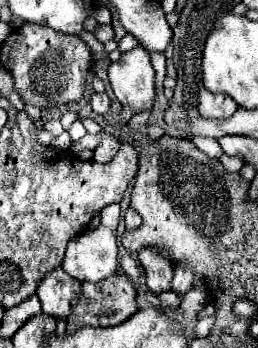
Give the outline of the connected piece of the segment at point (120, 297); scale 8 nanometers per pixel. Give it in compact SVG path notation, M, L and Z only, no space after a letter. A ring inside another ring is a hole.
M112 275L98 283L82 283L82 297L70 317L82 317L84 325L112 327L136 313L136 291L126 275Z

